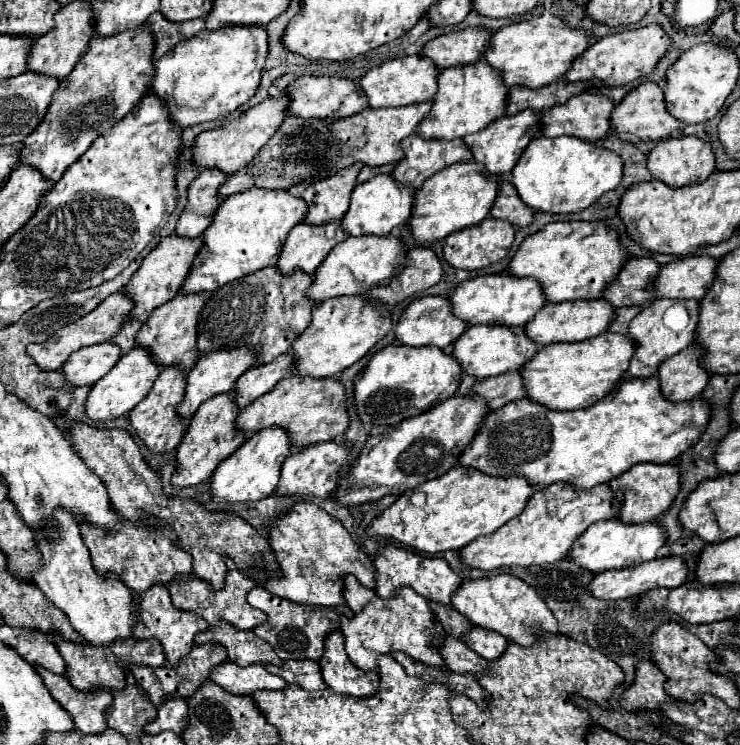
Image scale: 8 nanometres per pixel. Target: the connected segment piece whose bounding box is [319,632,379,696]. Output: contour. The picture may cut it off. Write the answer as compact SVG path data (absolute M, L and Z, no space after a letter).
M333 632L325 642L325 656L319 660L319 666L325 684L335 692L351 696L371 696L377 692L377 672L361 672L361 668L349 662L341 632Z

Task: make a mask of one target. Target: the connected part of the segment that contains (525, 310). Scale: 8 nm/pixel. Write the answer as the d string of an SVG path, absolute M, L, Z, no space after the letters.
M485 274L469 278L459 284L451 296L453 312L457 312L457 316L467 324L525 326L545 306L545 302L545 292L535 278L517 278L511 274Z

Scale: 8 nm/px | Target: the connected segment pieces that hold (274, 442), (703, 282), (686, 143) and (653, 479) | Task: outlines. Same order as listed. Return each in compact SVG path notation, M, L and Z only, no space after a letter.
M273 426L251 434L233 456L229 456L217 466L211 482L213 500L215 502L257 502L269 496L277 488L279 470L291 452L293 452L293 446L285 428Z
M703 254L703 256L687 256L669 262L661 268L655 286L657 286L657 298L695 298L701 300L707 290L713 286L715 280L715 268L717 260Z
M681 136L681 138L667 138L657 142L657 146L647 156L647 168L653 178L665 182L667 186L687 186L693 182L703 182L715 172L715 154L709 142L697 136Z
M649 462L635 464L623 476L609 482L609 486L613 490L621 490L623 496L625 496L625 500L621 502L619 520L629 522L629 524L657 520L673 504L673 500L679 492L679 486L681 486L679 480L681 480L681 476L677 476L677 466L675 464L661 464L661 466L659 464L649 464Z

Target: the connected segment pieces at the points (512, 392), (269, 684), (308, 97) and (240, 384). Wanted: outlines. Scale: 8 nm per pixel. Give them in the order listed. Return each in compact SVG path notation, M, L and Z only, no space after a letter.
M519 370L501 374L501 376L491 376L491 378L477 382L473 386L473 394L483 396L491 410L497 410L497 408L505 406L507 402L527 396Z
M233 662L215 666L211 670L211 680L233 694L253 694L255 690L281 690L287 684L281 676L269 674L261 664L249 664L241 668Z
M301 76L289 86L289 96L291 96L289 116L301 116L301 118L327 118L335 122L369 108L369 102L365 100L365 92L361 92L359 82L351 78Z
M289 352L285 356L279 356L271 364L259 364L259 366L249 368L243 376L239 376L239 380L235 384L237 406L245 408L255 398L273 390L273 386L279 380L289 378L291 374L293 374L293 356L289 356Z

